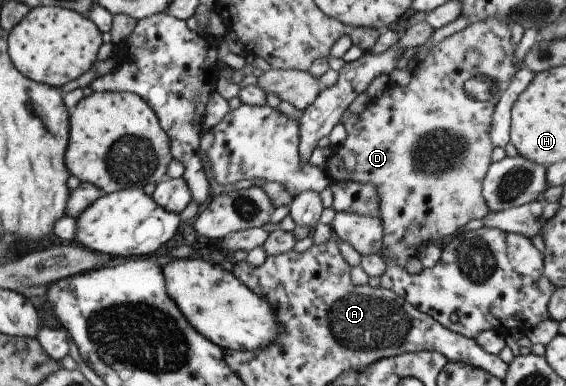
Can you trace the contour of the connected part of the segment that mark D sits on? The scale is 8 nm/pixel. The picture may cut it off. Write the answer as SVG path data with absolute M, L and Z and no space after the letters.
M495 18L491 19L483 19L478 20L477 22L472 22L471 24L467 25L467 27L461 31L455 32L452 35L443 38L440 42L438 42L436 45L434 45L425 55L423 58L423 61L419 62L414 66L414 68L411 70L411 79L409 84L407 84L406 87L398 87L395 85L390 84L387 86L385 90L378 96L377 100L372 99L369 100L368 105L363 109L362 113L358 115L353 115L348 112L345 112L341 118L341 124L344 126L344 129L346 130L346 137L345 140L340 145L337 145L335 147L332 147L333 150L331 152L331 155L327 157L326 161L323 164L322 169L325 171L326 176L331 181L353 181L358 183L369 183L372 184L375 188L377 188L378 192L378 211L379 211L379 219L381 220L381 226L383 231L383 238L382 238L382 245L380 248L379 254L381 254L385 260L392 260L394 263L404 268L405 264L409 262L409 260L416 256L417 249L420 246L426 245L430 242L435 242L435 240L441 240L441 238L445 238L445 236L453 236L456 232L459 230L462 230L462 227L464 224L467 224L469 220L471 219L478 219L483 218L488 212L488 208L486 207L486 204L483 202L483 197L480 193L480 188L482 185L483 177L485 176L485 173L487 172L487 169L489 168L489 165L492 163L490 159L490 154L492 153L493 145L491 145L491 142L489 141L489 125L491 124L491 114L493 114L493 108L495 108L495 104L497 104L497 100L501 93L505 90L507 85L509 84L509 81L512 79L513 74L521 68L523 68L523 64L521 62L521 66L514 65L514 45L511 44L509 41L510 37L510 25L508 24L509 21L499 20Z

